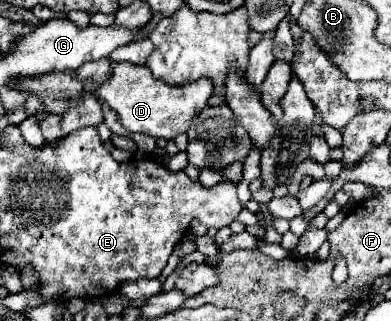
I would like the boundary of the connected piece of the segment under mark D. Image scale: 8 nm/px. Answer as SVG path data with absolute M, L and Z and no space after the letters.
M112 62L110 76L100 88L90 90L94 98L106 102L116 114L120 124L128 132L144 132L154 138L172 140L176 134L188 130L190 120L206 106L212 94L212 82L202 78L186 86L170 86L152 76L148 66L134 66L130 62Z

